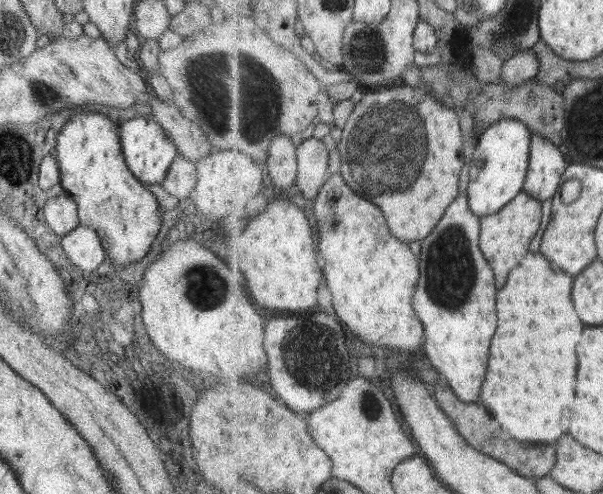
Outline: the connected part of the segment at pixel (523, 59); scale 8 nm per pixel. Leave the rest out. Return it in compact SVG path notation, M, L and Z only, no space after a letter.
M530 48L529 50L521 49L512 59L504 63L502 69L503 81L510 86L519 86L532 78L536 78L542 71L542 58L540 54Z

